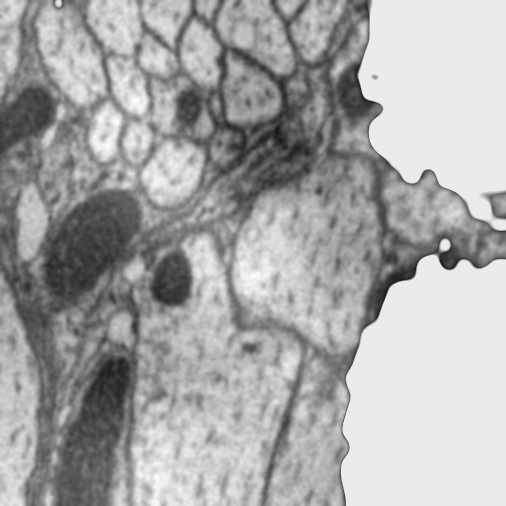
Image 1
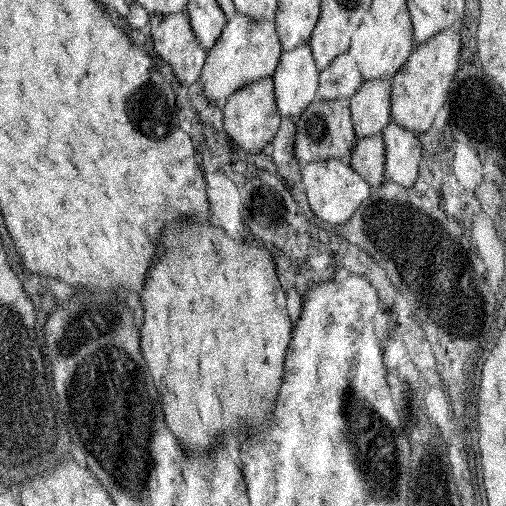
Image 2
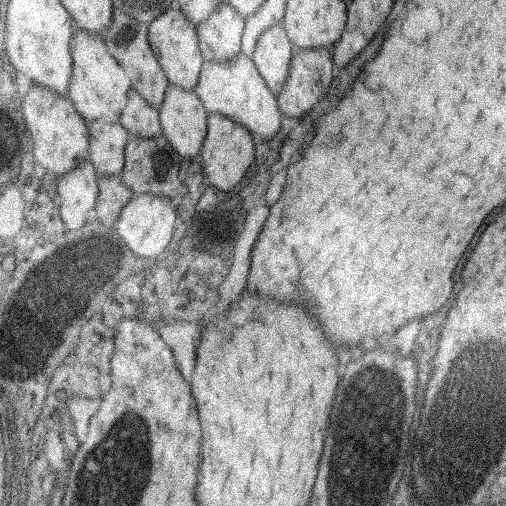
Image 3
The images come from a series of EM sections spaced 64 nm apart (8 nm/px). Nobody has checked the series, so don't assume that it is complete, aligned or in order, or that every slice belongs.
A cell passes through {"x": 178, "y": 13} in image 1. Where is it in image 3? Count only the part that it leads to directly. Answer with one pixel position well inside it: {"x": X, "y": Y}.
{"x": 127, "y": 39}

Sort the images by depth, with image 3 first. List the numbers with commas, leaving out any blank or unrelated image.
3, 2, 1

